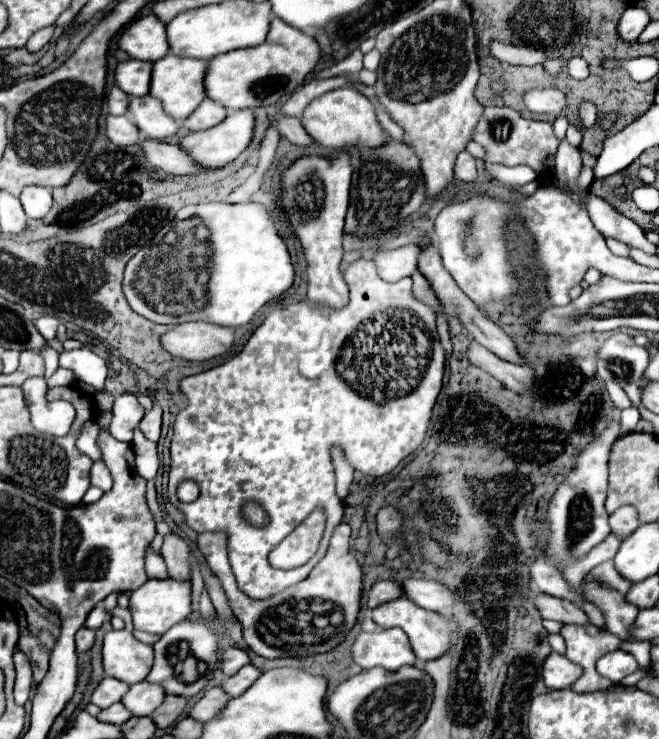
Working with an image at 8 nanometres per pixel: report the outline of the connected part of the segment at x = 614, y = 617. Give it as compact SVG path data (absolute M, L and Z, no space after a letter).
M587 584L585 588L587 600L595 602L605 618L607 618L607 630L621 640L631 640L631 628L635 624L635 608L623 600L619 592L611 592L609 588L603 588L601 584Z

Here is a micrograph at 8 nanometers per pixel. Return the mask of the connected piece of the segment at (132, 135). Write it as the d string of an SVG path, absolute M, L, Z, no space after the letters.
M107 116L103 120L103 124L105 124L105 134L109 136L109 140L113 144L129 146L143 138L143 136L139 136L135 124L131 124L131 120L127 116Z

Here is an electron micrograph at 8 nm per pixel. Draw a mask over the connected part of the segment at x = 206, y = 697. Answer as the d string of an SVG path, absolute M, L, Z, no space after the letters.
M209 688L191 706L189 716L195 718L195 720L199 720L199 722L207 722L207 720L215 718L215 714L219 712L219 708L223 708L223 704L227 704L227 700L229 700L229 696L221 688Z

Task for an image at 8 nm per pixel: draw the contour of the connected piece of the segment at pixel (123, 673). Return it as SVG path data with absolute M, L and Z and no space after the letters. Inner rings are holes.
M111 630L103 640L103 670L105 676L117 678L127 684L145 680L153 664L153 648L135 640L127 630ZM111 668L121 668L111 672Z

